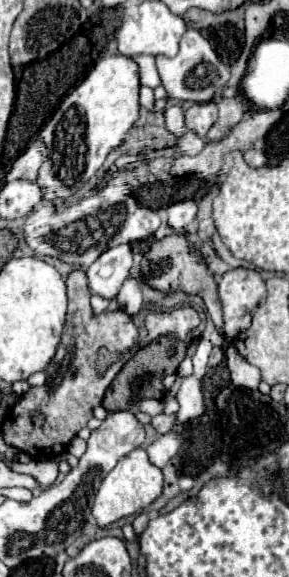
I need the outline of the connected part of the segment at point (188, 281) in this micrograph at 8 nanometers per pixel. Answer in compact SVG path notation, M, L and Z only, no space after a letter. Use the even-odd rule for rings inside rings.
M171 234L171 236L165 236L163 240L153 242L149 252L145 252L145 258L141 262L143 276L147 278L149 286L159 288L163 292L183 290L187 294L201 296L215 328L221 330L223 328L223 308L221 308L221 302L219 302L215 274L209 268L205 258L201 258L197 252L189 252L189 250L191 250L191 246L189 246L189 236L187 234Z

